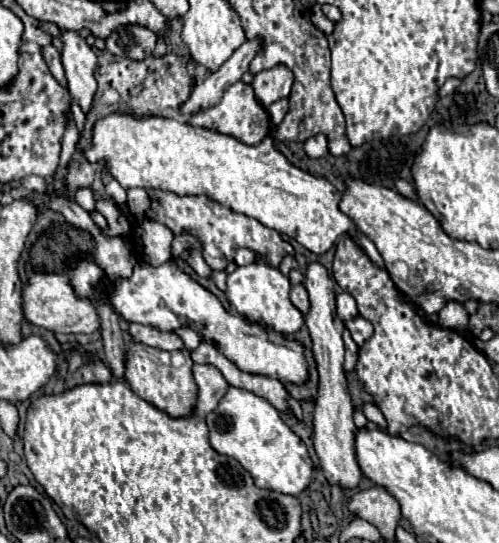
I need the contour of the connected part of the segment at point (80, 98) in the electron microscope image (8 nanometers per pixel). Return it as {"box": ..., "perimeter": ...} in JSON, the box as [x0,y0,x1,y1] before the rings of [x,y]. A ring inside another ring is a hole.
{"box":[60,32,98,114],"perimeter":[[[64,32],[60,36],[64,50],[62,50],[62,64],[66,70],[68,90],[72,100],[82,108],[84,114],[90,112],[94,94],[98,90],[98,82],[94,78],[96,70],[96,54],[86,44],[84,38],[78,36],[78,32]]]}

